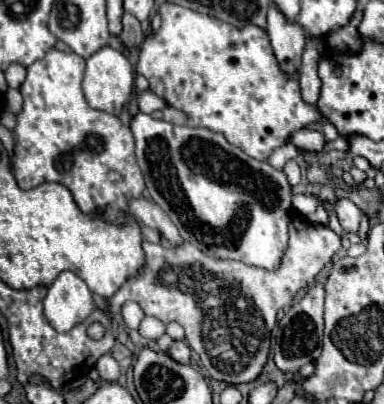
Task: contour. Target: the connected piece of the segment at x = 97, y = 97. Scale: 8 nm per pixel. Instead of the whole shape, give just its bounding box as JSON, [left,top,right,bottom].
[84,46,134,116]

